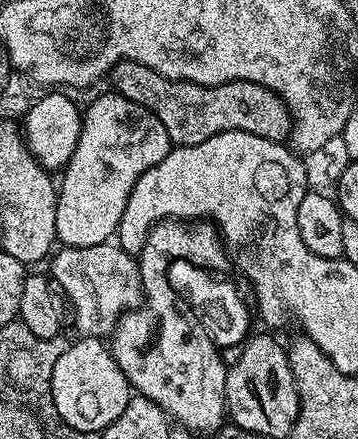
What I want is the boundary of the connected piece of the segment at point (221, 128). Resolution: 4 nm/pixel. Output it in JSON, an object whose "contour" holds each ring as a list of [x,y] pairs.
{"contour":[[[121,62],[113,67],[112,89],[127,100],[147,108],[167,128],[169,141],[174,147],[203,144],[211,136],[238,130],[263,136],[272,142],[284,143],[293,128],[293,116],[287,104],[271,88],[254,82],[224,82],[218,86],[204,86],[194,82],[180,82],[164,78],[147,68],[147,64]]]}

